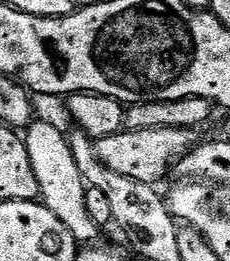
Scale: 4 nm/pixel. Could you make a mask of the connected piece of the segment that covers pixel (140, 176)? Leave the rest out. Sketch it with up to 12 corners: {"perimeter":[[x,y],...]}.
{"perimeter":[[132,128],[95,141],[99,160],[158,185],[200,143],[189,128]]}

